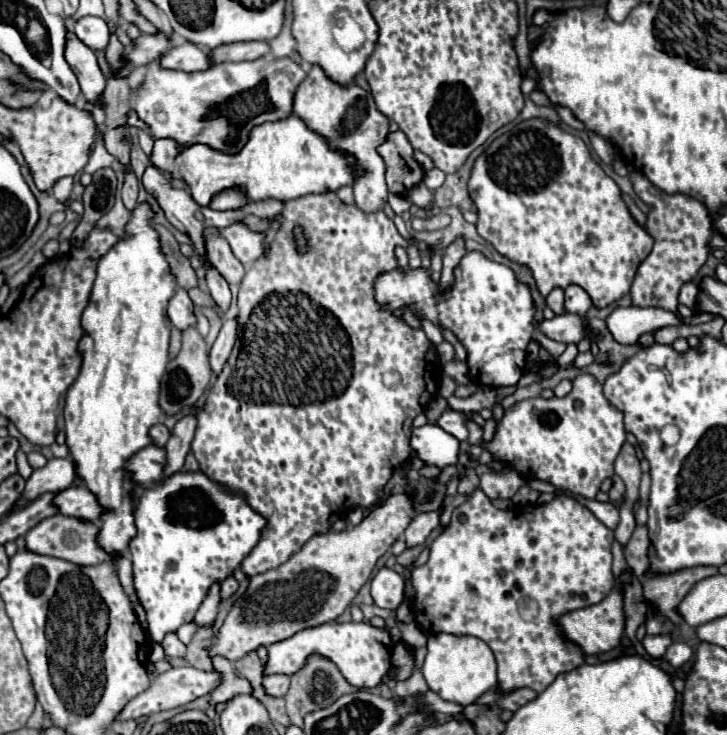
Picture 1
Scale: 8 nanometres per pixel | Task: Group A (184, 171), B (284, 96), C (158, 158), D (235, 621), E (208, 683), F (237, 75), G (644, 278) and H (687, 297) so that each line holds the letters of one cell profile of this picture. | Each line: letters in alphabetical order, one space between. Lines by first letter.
A C
B F
D
E
G
H

